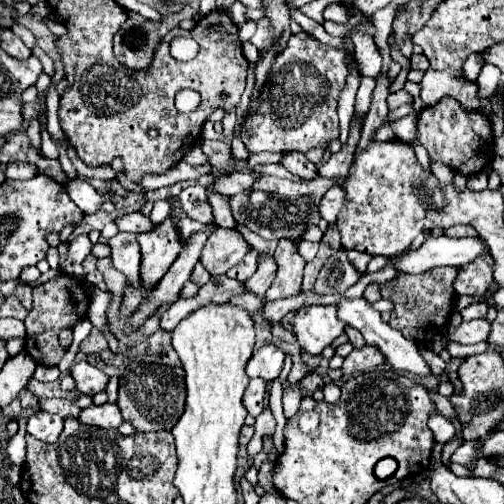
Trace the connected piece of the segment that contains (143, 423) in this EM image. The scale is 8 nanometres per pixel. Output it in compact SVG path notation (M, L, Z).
M132 361L120 377L116 403L124 421L128 421L136 431L170 431L170 427L174 427L176 419L182 415L184 399L186 385L182 381L182 367Z

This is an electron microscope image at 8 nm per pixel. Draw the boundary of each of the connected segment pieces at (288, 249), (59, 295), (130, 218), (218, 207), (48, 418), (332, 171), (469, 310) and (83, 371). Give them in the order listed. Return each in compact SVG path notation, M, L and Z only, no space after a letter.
M290 239L278 241L278 247L274 251L274 259L276 259L278 271L276 271L274 283L266 291L266 299L294 297L296 293L300 293L306 261L300 257L294 241L290 241Z
M56 275L54 279L40 283L34 287L34 303L32 311L26 315L26 347L24 351L38 363L38 365L58 365L64 357L64 349L58 345L58 331L64 327L74 327L80 319L86 317L90 297L84 291L82 283L70 279L68 275Z
M128 213L124 217L118 217L116 219L116 225L120 231L128 231L128 233L146 233L154 227L152 219L146 217L144 213Z
M212 183L206 187L208 201L212 207L214 222L219 227L236 228L237 224L232 216L230 205L228 203L228 196L220 195L219 193L210 192L212 190Z
M38 411L28 421L28 433L44 443L54 443L64 429L64 419L60 415L52 415L46 411Z
M354 117L352 123L350 123L350 135L348 135L346 143L340 147L338 153L332 153L330 159L324 165L318 167L318 175L326 177L326 179L334 179L334 181L346 179L348 169L354 161L354 153L358 149L360 135L362 135L362 121Z
M476 303L476 305L470 305L466 309L462 309L462 321L472 321L472 319L484 319L486 317L486 303Z
M86 361L74 363L72 369L70 369L70 375L72 375L72 379L76 381L76 389L78 389L80 393L96 395L98 391L104 391L104 389L106 389L108 375L104 375L100 369L96 369L94 365L90 365L90 363L86 363Z

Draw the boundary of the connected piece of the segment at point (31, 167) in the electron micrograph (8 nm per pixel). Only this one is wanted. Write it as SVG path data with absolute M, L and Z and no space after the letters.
M10 163L4 169L6 179L12 180L28 180L32 179L38 173L38 167L34 163Z

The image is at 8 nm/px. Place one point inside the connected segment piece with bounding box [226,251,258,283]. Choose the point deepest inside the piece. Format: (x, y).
(246, 267)

